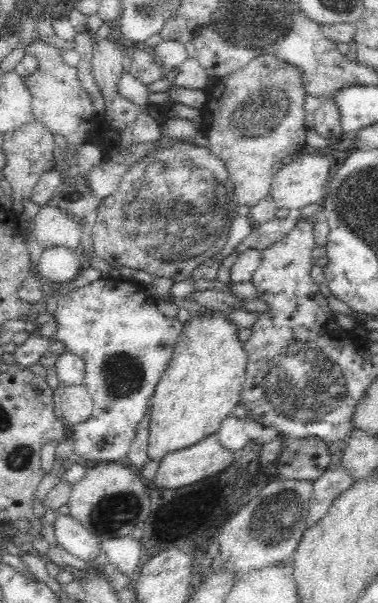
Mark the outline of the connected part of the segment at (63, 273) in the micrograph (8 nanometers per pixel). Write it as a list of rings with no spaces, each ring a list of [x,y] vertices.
[[[55,246],[42,249],[38,271],[46,279],[56,284],[75,279],[85,262],[79,251],[70,250],[65,246]]]

